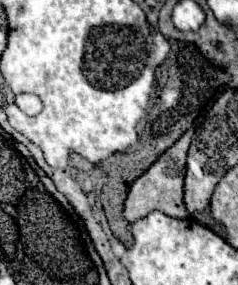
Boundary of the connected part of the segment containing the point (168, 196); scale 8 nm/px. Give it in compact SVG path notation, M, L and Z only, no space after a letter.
M192 132L182 134L182 138L178 138L178 142L174 146L170 146L142 176L138 176L134 180L134 184L130 186L128 196L124 200L124 210L122 210L122 216L128 222L144 218L146 214L150 214L154 210L160 210L174 218L188 218L186 208L182 206L182 184L184 184L184 174L186 174L184 166L186 166L186 152L188 152L190 140L192 140Z

